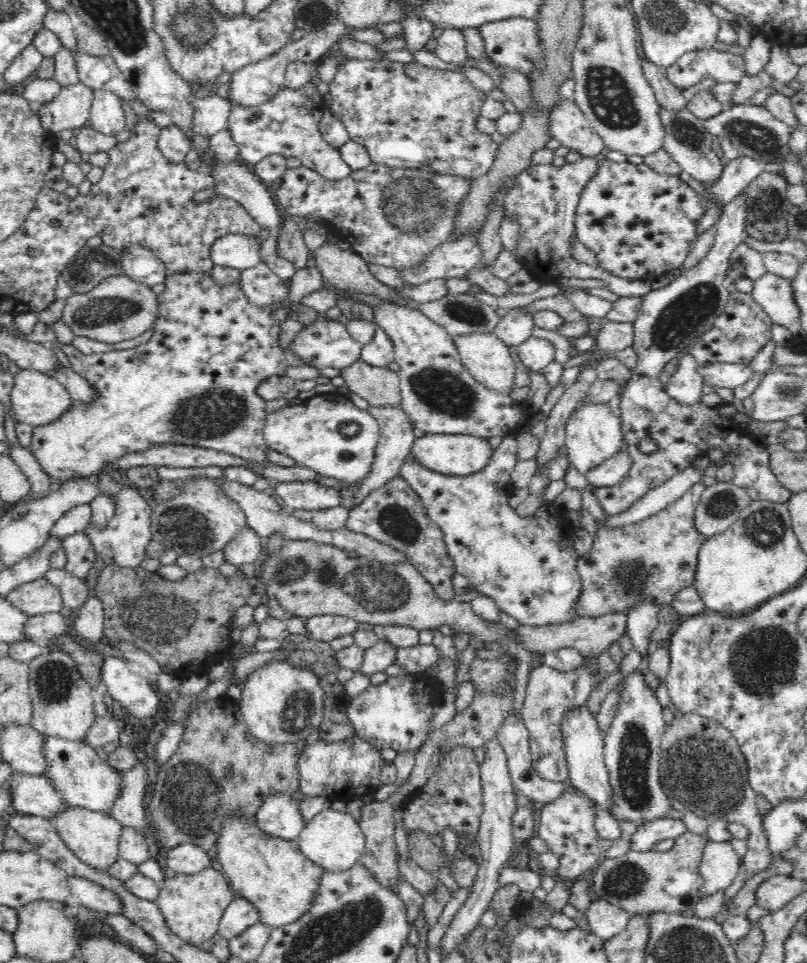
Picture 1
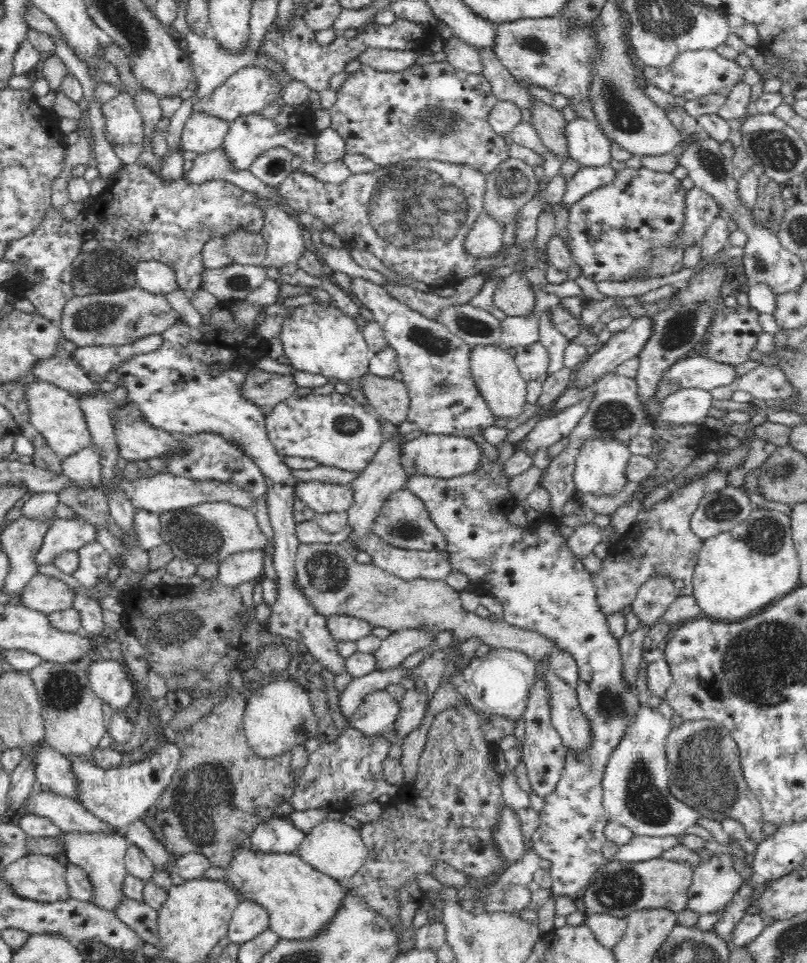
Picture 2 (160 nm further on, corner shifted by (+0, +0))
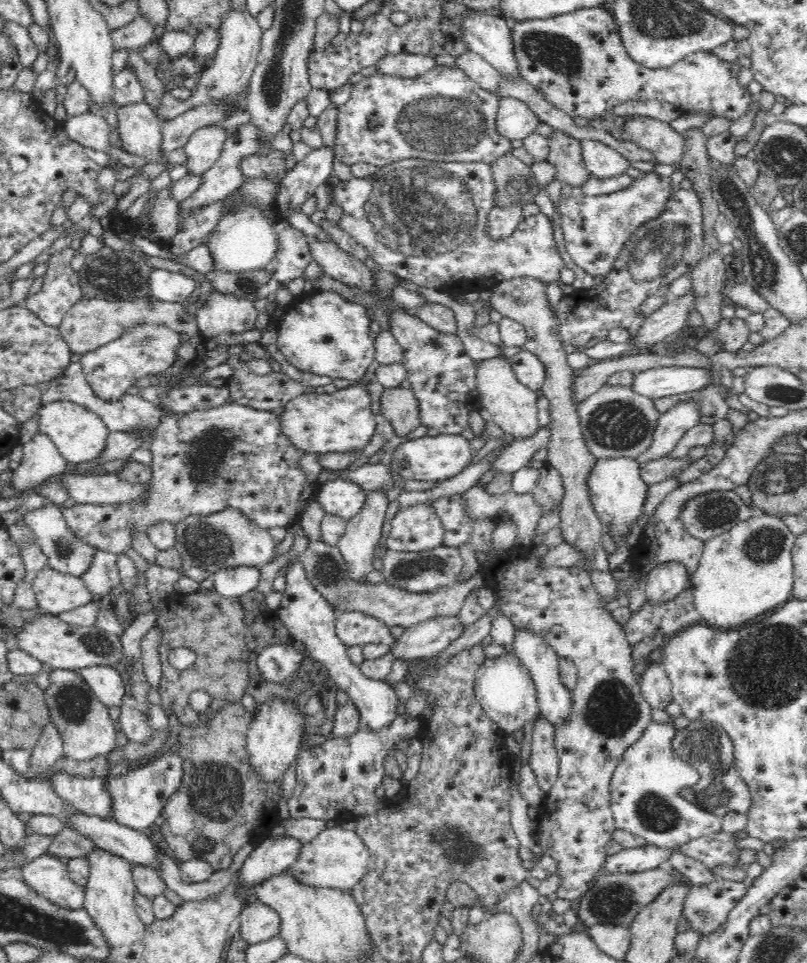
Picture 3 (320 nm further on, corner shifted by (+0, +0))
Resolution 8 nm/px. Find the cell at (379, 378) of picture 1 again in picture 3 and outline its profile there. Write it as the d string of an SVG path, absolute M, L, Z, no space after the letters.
M384 388L380 404L382 416L390 422L396 436L406 436L421 426L418 399L412 389Z

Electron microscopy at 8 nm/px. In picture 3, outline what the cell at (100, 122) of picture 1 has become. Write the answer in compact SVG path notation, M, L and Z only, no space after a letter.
M136 102L128 106L120 106L116 110L118 134L121 142L118 144L130 154L146 158L147 162L160 162L167 156L162 154L162 124L155 110L146 102Z

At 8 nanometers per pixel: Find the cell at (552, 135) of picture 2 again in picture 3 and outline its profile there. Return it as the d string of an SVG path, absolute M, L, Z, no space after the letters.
M555 130L550 139L550 154L546 162L555 170L558 180L563 186L570 184L575 193L586 184L591 174L582 160L582 147L579 140Z

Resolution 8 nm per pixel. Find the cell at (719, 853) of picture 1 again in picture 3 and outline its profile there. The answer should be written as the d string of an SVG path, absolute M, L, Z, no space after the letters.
M716 878L707 886L691 886L690 895L684 902L683 915L690 928L702 937L716 932L730 910L744 899L747 888L744 882Z

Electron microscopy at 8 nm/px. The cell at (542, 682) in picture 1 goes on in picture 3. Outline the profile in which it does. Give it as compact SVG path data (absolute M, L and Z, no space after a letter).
M541 713L536 718L538 720L533 728L529 762L540 789L547 794L558 780L560 760L554 746L554 724L541 716Z

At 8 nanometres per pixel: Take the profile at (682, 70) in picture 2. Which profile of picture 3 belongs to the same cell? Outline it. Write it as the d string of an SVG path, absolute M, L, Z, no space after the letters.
M603 6L583 8L574 12L560 14L550 18L515 21L510 24L514 55L518 59L521 78L554 105L573 118L580 116L586 120L600 120L606 112L613 113L614 106L622 102L632 102L632 106L642 100L664 100L681 108L681 112L705 112L714 116L723 116L730 120L742 118L752 106L752 94L738 83L741 64L726 62L719 56L708 52L696 52L682 58L680 62L668 68L651 69L638 64L629 57L623 45L618 25L610 12Z

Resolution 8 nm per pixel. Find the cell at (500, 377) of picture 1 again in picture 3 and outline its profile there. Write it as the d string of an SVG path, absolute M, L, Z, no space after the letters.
M501 356L485 359L477 366L476 382L478 400L481 408L492 415L493 421L502 431L513 439L528 438L541 430L538 415L538 394L524 386L513 371L512 365Z

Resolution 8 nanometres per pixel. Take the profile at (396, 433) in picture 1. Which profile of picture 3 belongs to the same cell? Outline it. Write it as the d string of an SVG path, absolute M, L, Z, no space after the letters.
M378 490L378 492L368 491L362 510L354 518L350 518L347 521L346 530L338 541L339 552L342 554L342 558L344 558L346 569L349 570L349 578L353 582L362 580L364 576L370 574L373 570L374 553L376 552L378 541L382 538L382 523L384 522L386 510L388 510L389 501L386 494L387 490Z

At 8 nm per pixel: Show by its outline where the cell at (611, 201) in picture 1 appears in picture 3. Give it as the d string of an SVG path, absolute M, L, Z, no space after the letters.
M652 170L645 177L634 178L634 184L620 192L595 197L574 193L565 200L560 199L558 210L568 262L575 262L576 266L594 278L604 278L610 274L627 238L643 227L645 222L655 219L663 211L666 199L676 189L680 187L672 185L670 177Z

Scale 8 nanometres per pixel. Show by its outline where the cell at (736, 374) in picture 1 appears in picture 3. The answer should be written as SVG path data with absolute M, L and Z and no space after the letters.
M702 363L699 368L664 366L636 373L631 389L652 400L684 393L694 394L711 381L709 370Z

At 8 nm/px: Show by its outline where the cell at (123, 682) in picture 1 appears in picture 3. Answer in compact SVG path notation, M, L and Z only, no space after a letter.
M90 666L78 670L79 675L87 682L92 692L107 707L122 706L127 701L124 682L117 667Z

